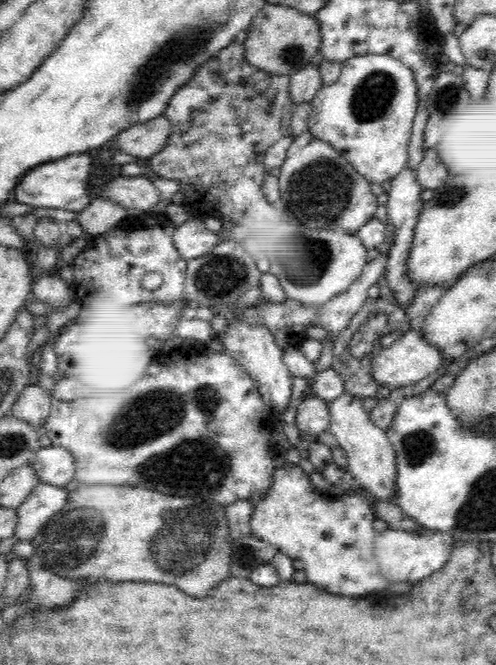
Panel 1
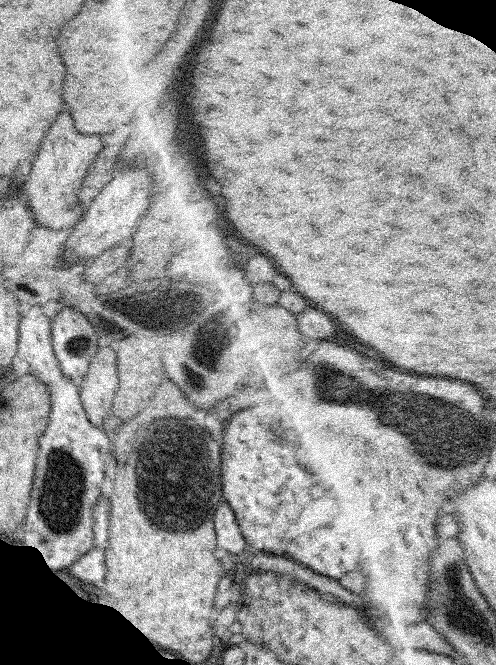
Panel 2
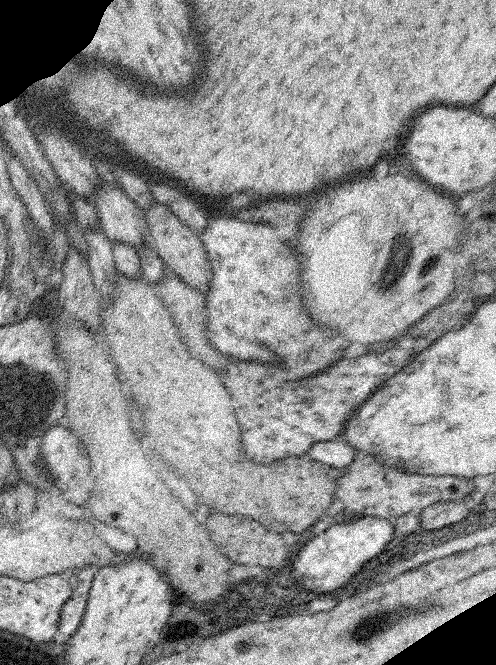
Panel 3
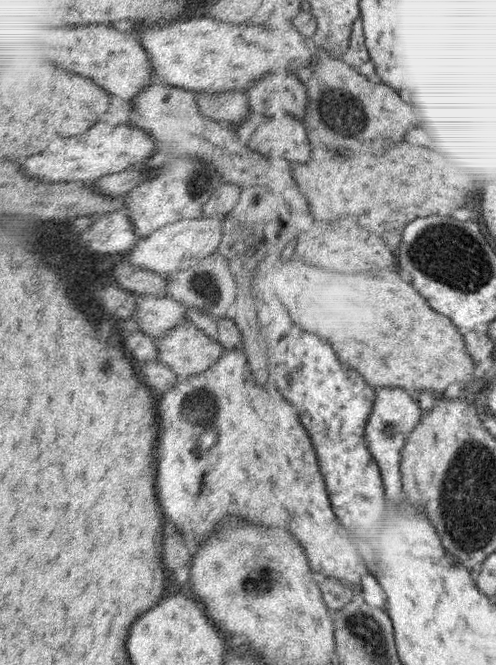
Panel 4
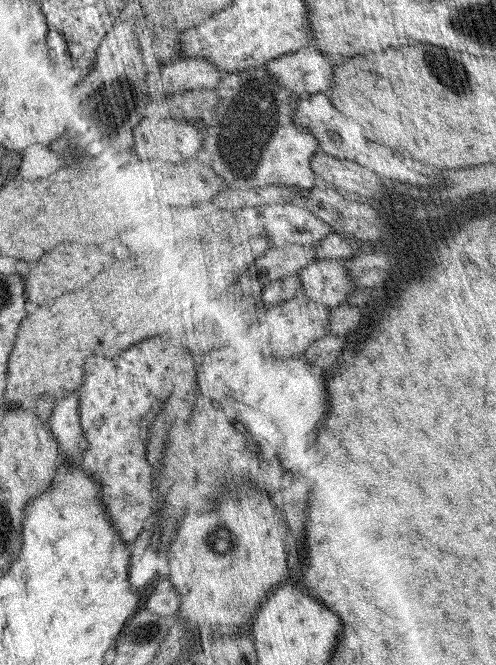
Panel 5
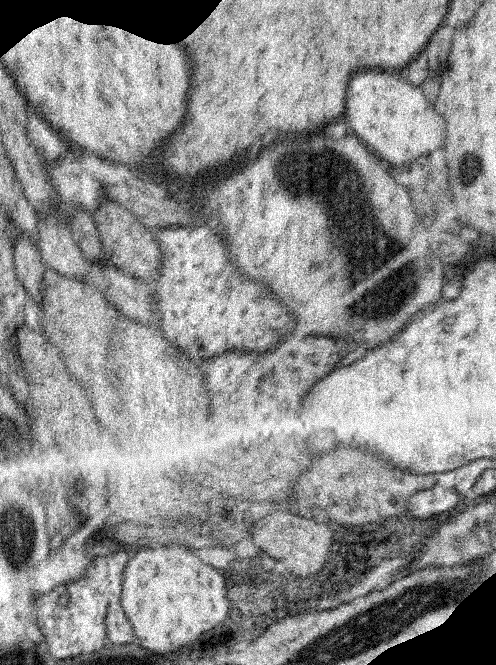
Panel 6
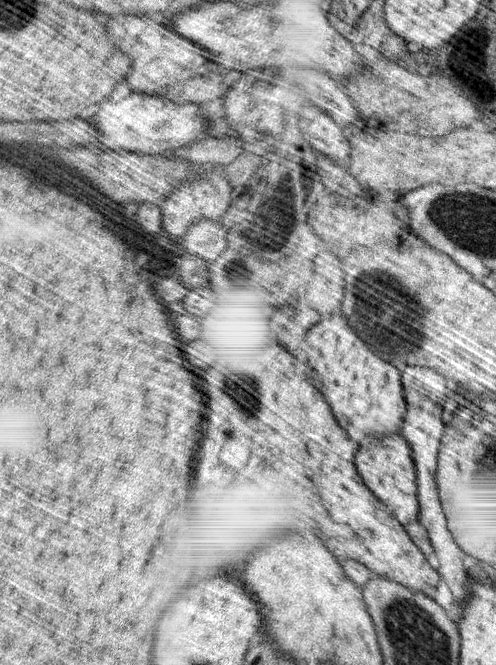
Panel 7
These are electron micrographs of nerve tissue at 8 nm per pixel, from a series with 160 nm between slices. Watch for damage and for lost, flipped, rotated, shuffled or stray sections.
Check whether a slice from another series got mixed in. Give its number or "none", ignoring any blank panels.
1

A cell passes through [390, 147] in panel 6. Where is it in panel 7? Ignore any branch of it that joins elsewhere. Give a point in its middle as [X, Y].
[198, 642]

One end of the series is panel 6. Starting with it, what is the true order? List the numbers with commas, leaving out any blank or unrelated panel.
6, 3, 5, 4, 7, 2

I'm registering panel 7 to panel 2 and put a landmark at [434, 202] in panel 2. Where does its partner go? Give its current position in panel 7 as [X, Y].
[37, 414]

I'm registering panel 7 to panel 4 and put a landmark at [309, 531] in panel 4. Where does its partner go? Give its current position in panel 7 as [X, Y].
[333, 495]

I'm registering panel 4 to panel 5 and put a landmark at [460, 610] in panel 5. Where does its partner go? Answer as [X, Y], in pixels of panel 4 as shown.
[26, 629]

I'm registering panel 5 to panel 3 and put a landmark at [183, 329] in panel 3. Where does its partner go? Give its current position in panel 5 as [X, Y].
[246, 280]

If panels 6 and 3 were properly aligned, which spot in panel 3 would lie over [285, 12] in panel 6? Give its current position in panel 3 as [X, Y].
[338, 18]

